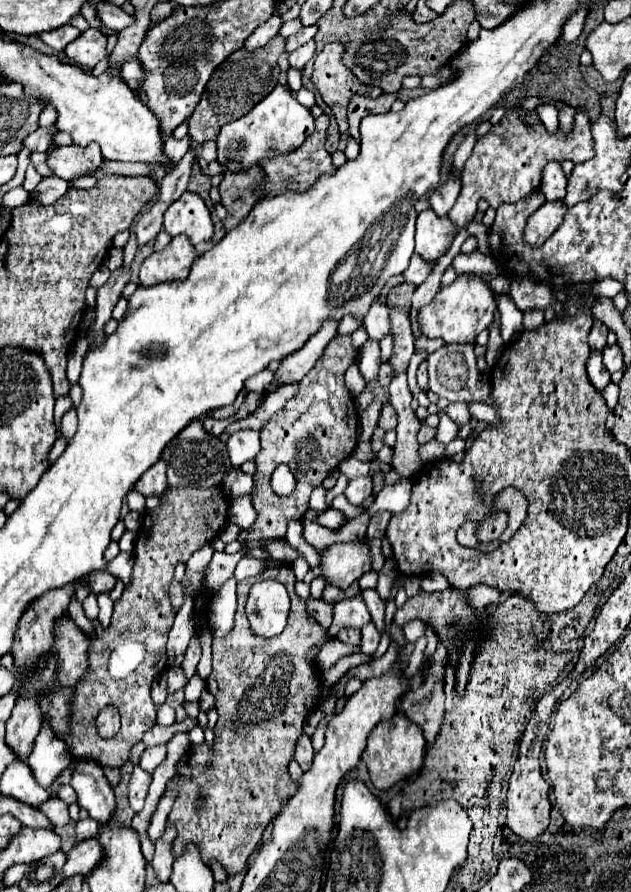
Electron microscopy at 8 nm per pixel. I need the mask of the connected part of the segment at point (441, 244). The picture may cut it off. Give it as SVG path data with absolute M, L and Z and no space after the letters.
M432 209L422 211L416 219L416 249L428 261L440 259L452 241L454 225L448 217L438 217Z

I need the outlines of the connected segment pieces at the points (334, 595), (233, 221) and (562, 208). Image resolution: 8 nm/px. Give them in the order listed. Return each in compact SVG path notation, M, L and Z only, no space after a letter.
M354 583L354 587L350 587L350 591L338 591L338 587L326 587L324 593L322 593L322 601L326 603L338 603L342 599L348 599L348 597L354 597L360 593L360 585Z
M250 167L250 171L234 171L234 173L224 173L222 183L220 183L220 197L222 205L226 207L228 215L224 219L224 229L230 231L236 225L244 221L244 217L250 213L254 203L264 197L262 193L252 193L248 191L250 185L256 183L260 177L260 167Z
M546 201L536 213L530 215L526 229L524 229L524 239L530 245L542 245L562 223L568 207L564 201Z

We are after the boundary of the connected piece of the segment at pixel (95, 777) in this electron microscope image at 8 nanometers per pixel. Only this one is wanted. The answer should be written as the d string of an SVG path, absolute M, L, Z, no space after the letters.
M70 757L70 763L74 763L70 785L78 793L78 805L84 807L98 823L112 819L116 811L116 799L104 769L94 759L86 757Z

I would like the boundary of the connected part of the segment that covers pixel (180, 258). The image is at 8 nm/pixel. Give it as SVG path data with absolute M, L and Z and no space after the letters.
M178 235L162 251L154 251L140 267L140 285L156 285L164 281L182 281L188 277L194 261L194 245L186 235Z

